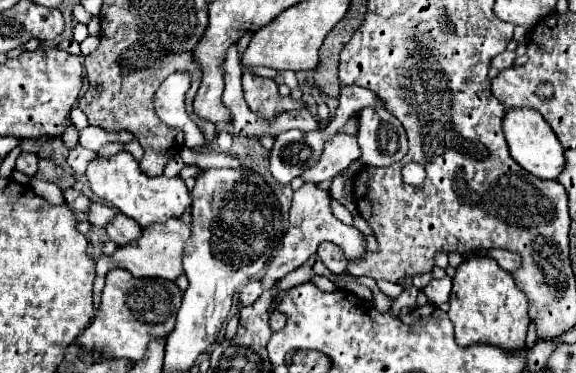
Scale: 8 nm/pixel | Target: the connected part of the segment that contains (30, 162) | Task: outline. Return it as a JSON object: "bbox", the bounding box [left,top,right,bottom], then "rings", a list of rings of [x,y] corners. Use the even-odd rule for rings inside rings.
{"bbox":[16,153,38,177],"rings":[[[20,153],[18,161],[16,161],[16,169],[24,175],[34,177],[36,171],[38,171],[38,157],[32,155],[32,153]]]}

